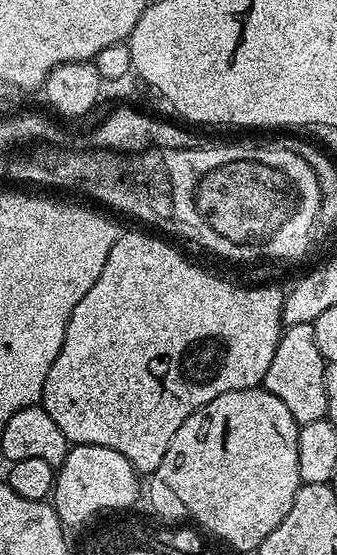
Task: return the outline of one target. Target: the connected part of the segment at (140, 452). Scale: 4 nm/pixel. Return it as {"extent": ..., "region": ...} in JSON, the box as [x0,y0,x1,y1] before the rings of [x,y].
{"extent":[39,230,285,476],"region":[[[129,230],[126,234],[125,231],[118,233],[115,244],[111,244],[111,250],[107,252],[107,258],[103,264],[103,270],[99,272],[99,278],[95,280],[95,284],[91,284],[91,288],[85,293],[83,300],[79,300],[79,304],[75,304],[75,308],[71,312],[63,336],[63,344],[59,348],[59,356],[55,356],[55,360],[47,372],[47,380],[43,384],[39,399],[41,409],[47,412],[47,416],[51,416],[51,420],[55,422],[66,442],[75,446],[95,444],[103,448],[111,448],[115,452],[127,456],[129,463],[137,469],[138,475],[141,476],[152,475],[157,471],[167,452],[167,444],[171,444],[171,436],[175,436],[179,424],[183,424],[183,420],[187,420],[187,416],[191,416],[200,406],[206,406],[211,400],[220,398],[223,392],[251,390],[264,383],[267,367],[271,364],[271,356],[275,356],[275,348],[281,339],[283,329],[281,305],[285,302],[283,290],[273,284],[247,284],[247,292],[263,292],[269,298],[261,298],[263,302],[261,302],[259,310],[251,310],[251,306],[249,306],[249,312],[237,320],[239,326],[227,328],[229,332],[225,332],[225,334],[211,334],[211,332],[219,330],[217,328],[219,326],[219,308],[227,308],[229,306],[227,300],[237,300],[233,286],[227,288],[227,280],[224,277],[216,278],[215,275],[208,274],[207,271],[200,270],[197,266],[192,266],[175,247],[168,246],[164,242],[164,240],[166,241],[164,237],[157,237],[159,238],[152,238],[149,234],[140,234],[137,230]]]}

